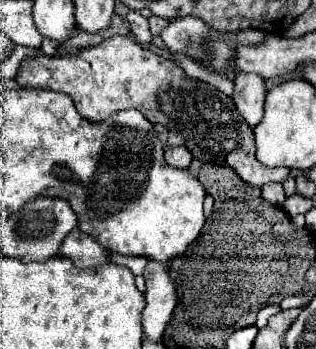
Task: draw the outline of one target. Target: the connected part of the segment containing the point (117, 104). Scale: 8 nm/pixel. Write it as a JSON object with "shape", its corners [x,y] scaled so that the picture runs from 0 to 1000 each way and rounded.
{"shape":[[[354,106],[323,117],[304,135],[266,140],[234,163],[139,163],[120,158],[114,169],[89,169],[63,186],[57,215],[51,215],[51,238],[63,249],[95,249],[95,255],[158,255],[158,261],[190,261],[209,266],[234,284],[247,324],[291,347],[291,352],[323,352],[335,335],[373,324],[373,318],[399,318],[399,312],[437,312],[475,352],[506,352],[519,364],[532,364],[551,381],[570,381],[582,393],[582,421],[608,438],[614,456],[627,456],[633,467],[690,467],[690,473],[722,473],[728,484],[741,484],[753,496],[753,507],[766,519],[778,519],[797,536],[829,536],[854,519],[899,519],[911,507],[911,484],[905,479],[835,479],[829,467],[816,467],[810,444],[804,444],[804,381],[797,370],[778,358],[778,347],[766,341],[766,330],[753,324],[734,278],[709,272],[703,261],[690,261],[684,249],[608,226],[582,209],[582,198],[570,198],[551,175],[532,175],[506,158],[494,158],[475,140],[456,140],[449,129],[437,129],[430,117],[418,117],[411,106]]]}

